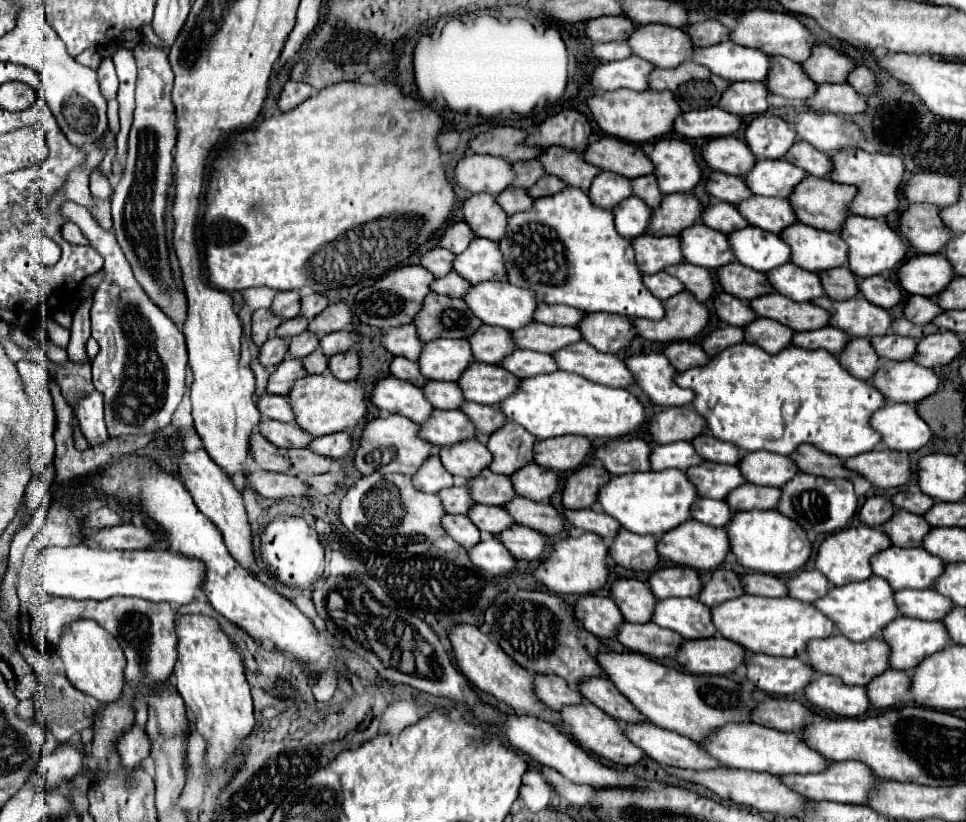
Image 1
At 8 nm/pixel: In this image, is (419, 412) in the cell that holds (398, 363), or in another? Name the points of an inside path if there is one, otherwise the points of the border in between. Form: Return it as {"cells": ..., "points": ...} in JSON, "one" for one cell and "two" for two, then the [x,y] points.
{"cells":"two","points":[[391,375],[393,375],[395,378],[400,378],[401,380],[411,382],[411,384],[414,384],[415,386],[418,386],[419,388],[423,389]]}

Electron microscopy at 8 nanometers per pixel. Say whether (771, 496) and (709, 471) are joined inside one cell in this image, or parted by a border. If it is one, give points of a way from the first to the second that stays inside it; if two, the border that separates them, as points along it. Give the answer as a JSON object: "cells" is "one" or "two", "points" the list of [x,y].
{"cells":"two","points":[[726,500],[727,496],[730,496],[731,492],[734,492],[737,488],[740,488],[741,486],[743,486],[743,484],[746,484],[747,482]]}

